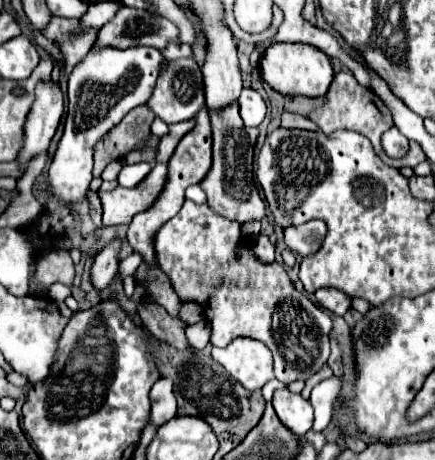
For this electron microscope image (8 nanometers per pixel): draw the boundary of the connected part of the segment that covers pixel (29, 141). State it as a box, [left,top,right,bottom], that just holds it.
[18,79,64,167]

